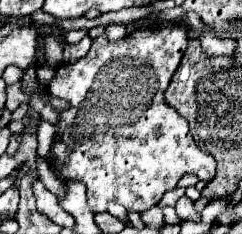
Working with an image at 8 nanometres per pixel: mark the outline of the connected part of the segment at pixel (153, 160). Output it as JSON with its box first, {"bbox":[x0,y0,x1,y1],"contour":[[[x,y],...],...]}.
{"bbox":[48,25,214,213],"contour":[[[162,25],[162,29],[142,27],[116,43],[108,41],[106,35],[100,35],[92,41],[90,51],[82,59],[56,67],[56,75],[50,81],[48,91],[54,97],[66,99],[70,109],[60,113],[62,119],[58,123],[58,137],[52,153],[66,177],[78,179],[86,185],[88,205],[94,213],[106,211],[108,201],[112,199],[126,209],[146,211],[158,205],[166,191],[176,189],[184,175],[196,175],[200,181],[214,179],[214,157],[196,147],[188,121],[164,103],[164,91],[178,69],[186,45],[188,27],[184,25]]]}

